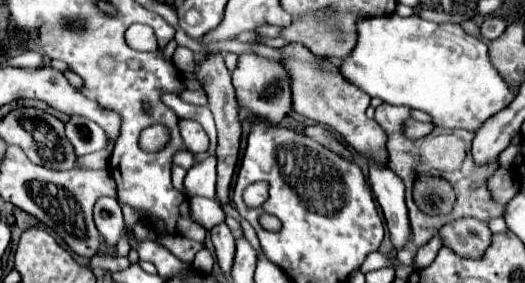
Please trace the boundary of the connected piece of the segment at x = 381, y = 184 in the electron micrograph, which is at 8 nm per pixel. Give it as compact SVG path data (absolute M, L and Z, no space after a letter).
M369 161L369 179L373 193L383 209L393 247L395 249L407 247L411 241L411 227L401 179L397 179L397 175L393 175L393 171L387 165L379 167L373 161Z

